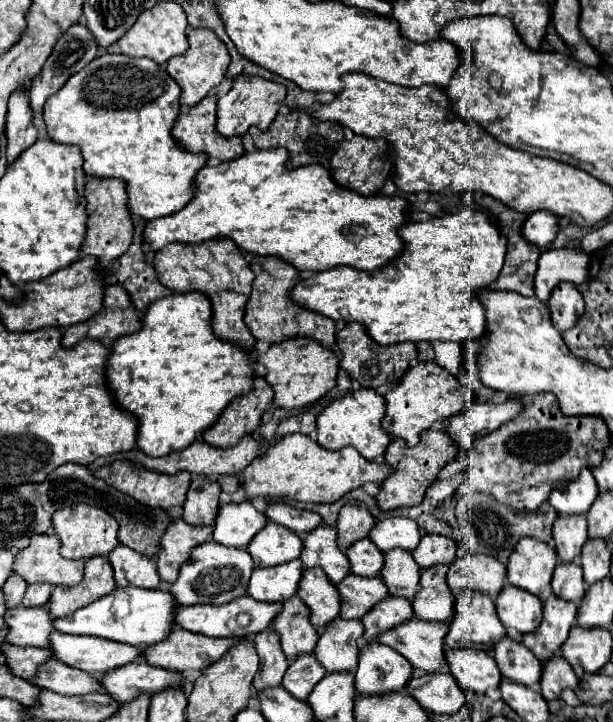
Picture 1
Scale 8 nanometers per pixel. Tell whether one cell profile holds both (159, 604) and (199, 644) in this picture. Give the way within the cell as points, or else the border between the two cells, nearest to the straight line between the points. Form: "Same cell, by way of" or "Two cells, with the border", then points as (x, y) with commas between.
Two cells, with the border (144, 649), (147, 648), (147, 646), (160, 643), (160, 641), (165, 641), (169, 637), (169, 634), (172, 633), (173, 628), (177, 626)

